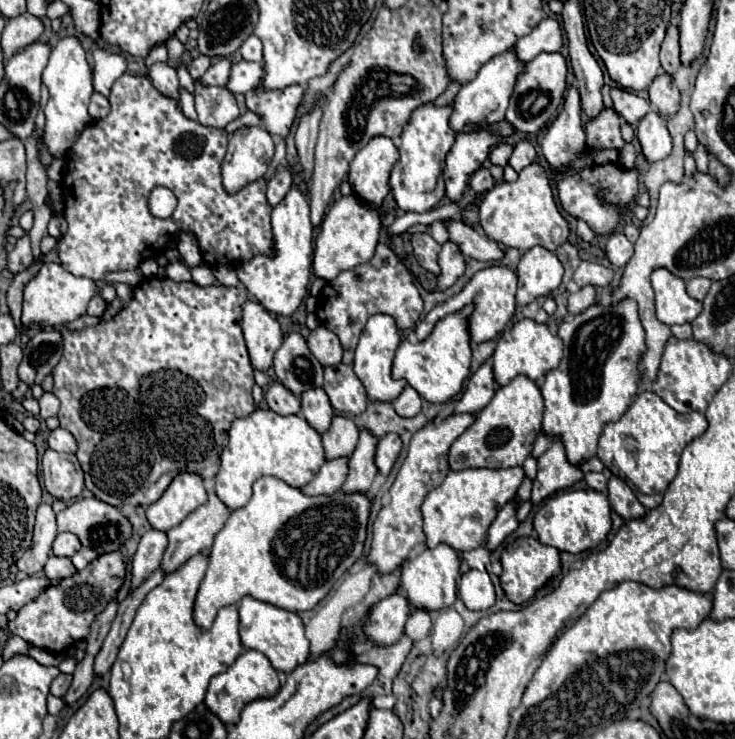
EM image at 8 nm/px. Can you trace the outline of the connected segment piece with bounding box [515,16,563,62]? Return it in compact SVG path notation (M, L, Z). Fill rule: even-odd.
M543 18L531 34L523 36L515 44L515 52L523 62L531 62L541 52L557 52L563 46L563 32L555 18Z

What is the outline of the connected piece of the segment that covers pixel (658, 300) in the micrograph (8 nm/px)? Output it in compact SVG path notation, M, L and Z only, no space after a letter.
M659 268L651 274L651 284L655 290L655 306L657 306L657 320L675 326L675 324L689 324L701 312L701 302L693 300L685 292L685 282L675 278L671 272Z

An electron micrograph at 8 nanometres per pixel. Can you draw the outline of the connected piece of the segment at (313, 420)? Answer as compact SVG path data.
M323 388L305 390L305 394L301 394L301 416L321 434L331 426L333 408Z

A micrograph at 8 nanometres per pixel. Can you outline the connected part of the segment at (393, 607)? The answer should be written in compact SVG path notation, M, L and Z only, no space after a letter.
M391 594L373 606L365 624L369 640L377 644L393 644L405 632L405 622L411 614L411 604L403 594Z

